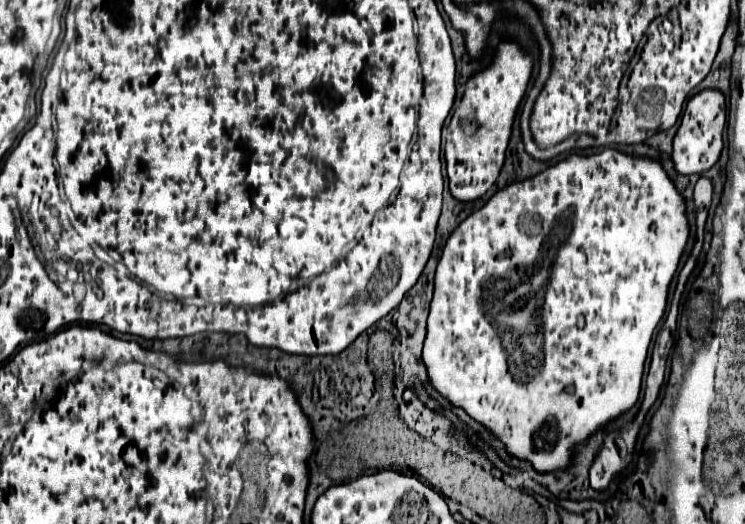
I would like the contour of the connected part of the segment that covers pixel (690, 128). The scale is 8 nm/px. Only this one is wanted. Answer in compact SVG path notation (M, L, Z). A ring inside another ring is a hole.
M706 88L698 94L694 94L684 110L682 116L682 124L674 136L674 152L672 152L672 160L674 166L680 174L702 174L708 168L712 168L718 158L720 152L724 148L724 126L726 126L726 98L720 90L716 88Z

